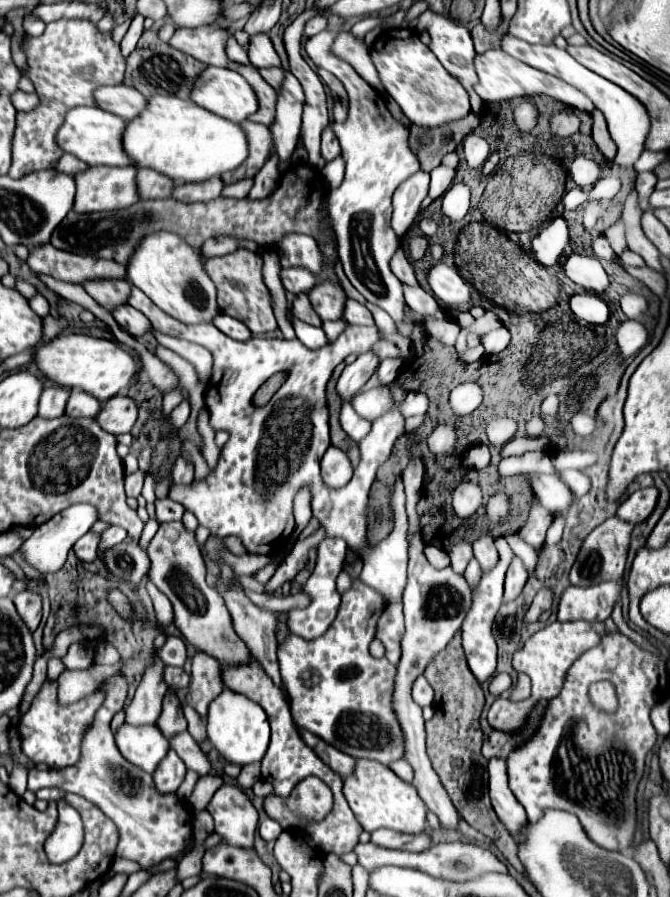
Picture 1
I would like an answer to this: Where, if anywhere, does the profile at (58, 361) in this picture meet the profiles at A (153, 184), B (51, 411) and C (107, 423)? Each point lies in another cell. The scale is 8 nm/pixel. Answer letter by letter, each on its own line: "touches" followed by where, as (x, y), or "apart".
A: apart
B: touches (63, 386)
C: touches (114, 396)

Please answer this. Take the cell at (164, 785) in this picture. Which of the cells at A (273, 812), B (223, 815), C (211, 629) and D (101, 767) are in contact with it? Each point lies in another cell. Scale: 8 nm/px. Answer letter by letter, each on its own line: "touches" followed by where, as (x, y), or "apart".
A: apart
B: apart
C: apart
D: touches (158, 789)

